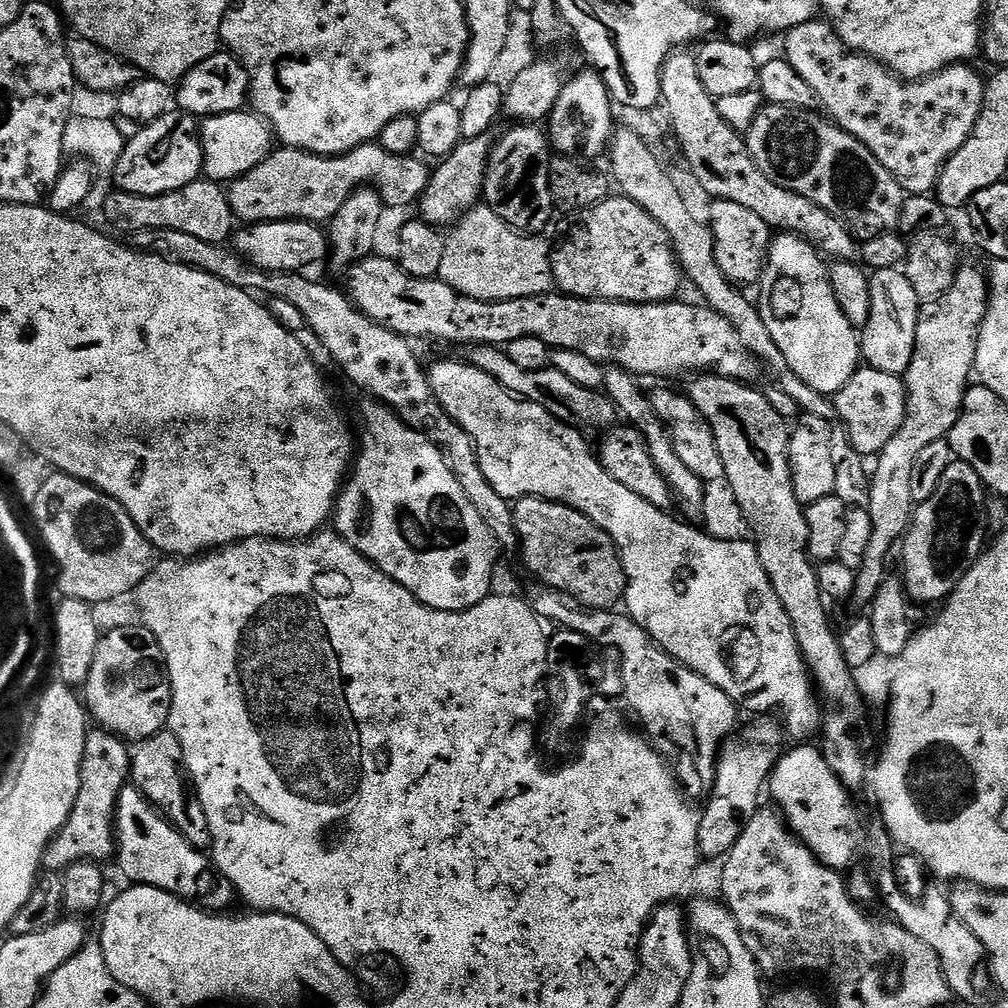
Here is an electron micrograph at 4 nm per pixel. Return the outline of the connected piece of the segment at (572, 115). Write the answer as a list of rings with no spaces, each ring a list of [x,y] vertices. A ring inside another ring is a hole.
[[[595,70],[580,72],[565,83],[562,94],[558,94],[558,102],[546,121],[546,135],[549,145],[561,156],[573,158],[583,157],[585,161],[596,162],[609,151],[614,133],[612,105],[600,73]],[[557,148],[557,149],[556,149]],[[584,156],[585,157],[584,157]]]

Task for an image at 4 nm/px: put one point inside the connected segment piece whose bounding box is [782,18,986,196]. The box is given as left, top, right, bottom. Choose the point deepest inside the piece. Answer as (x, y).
(913, 128)

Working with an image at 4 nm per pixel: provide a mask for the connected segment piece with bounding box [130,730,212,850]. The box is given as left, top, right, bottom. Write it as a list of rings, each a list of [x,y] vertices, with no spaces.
[[[171,730],[156,732],[150,738],[135,741],[131,754],[131,787],[141,792],[153,808],[159,810],[164,819],[174,825],[195,848],[207,849],[212,843],[210,826],[196,796],[196,789],[188,779],[188,769],[184,767],[184,755],[178,738],[174,738]]]

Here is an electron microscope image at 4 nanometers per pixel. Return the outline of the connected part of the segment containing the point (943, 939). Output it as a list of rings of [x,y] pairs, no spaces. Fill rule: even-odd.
[[[889,886],[883,889],[882,896],[888,899],[888,904],[892,907],[892,912],[899,924],[908,932],[916,935],[920,941],[926,942],[939,956],[942,970],[948,978],[948,985],[953,997],[960,1000],[980,1000],[990,989],[990,977],[987,971],[980,970],[983,967],[986,957],[984,947],[978,938],[974,937],[968,927],[962,923],[952,923],[952,903],[949,897],[940,894],[929,893],[921,899],[921,902],[913,902],[897,891],[895,887]],[[951,922],[952,924],[949,924]],[[957,932],[957,934],[956,934]]]

